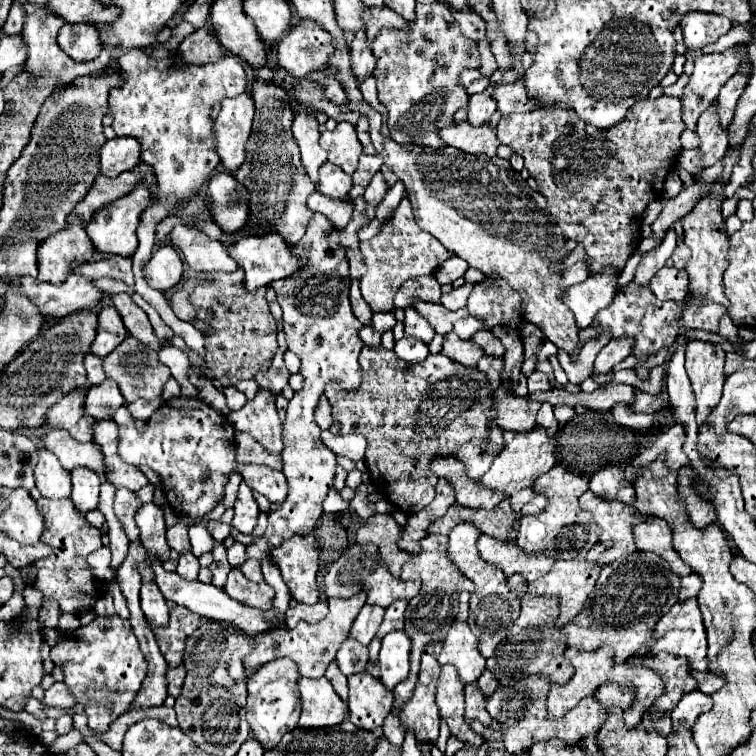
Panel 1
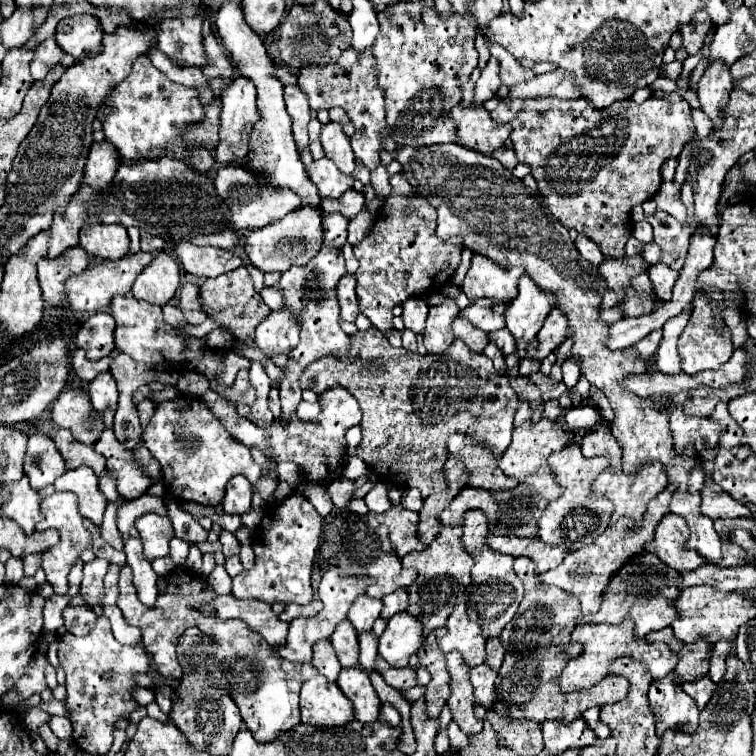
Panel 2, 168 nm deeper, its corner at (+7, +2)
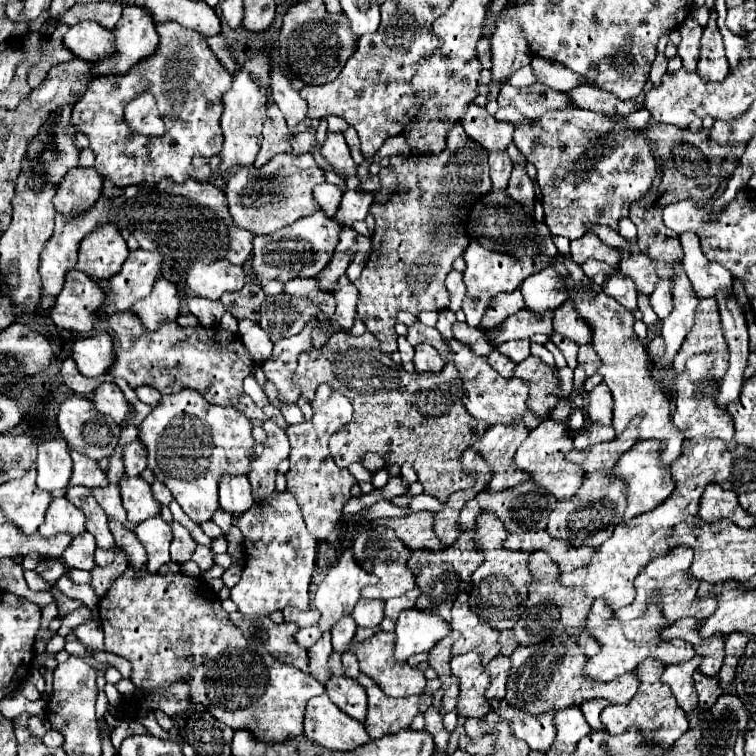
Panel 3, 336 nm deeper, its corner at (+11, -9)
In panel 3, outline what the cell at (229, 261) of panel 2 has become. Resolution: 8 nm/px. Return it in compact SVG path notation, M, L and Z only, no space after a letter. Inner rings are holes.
M221 259L215 263L191 263L187 267L187 285L195 295L219 299L225 291L239 291L245 285L243 269Z

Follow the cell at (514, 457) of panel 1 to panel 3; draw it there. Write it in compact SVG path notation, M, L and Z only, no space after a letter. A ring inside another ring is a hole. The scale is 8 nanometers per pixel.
M553 419L543 421L537 429L529 433L529 437L521 443L521 447L515 453L515 465L529 473L529 479L535 481L539 487L545 487L551 491L551 495L561 501L561 499L571 499L583 479L583 473L577 465L565 461L565 453L573 449L573 433L565 423L557 423Z

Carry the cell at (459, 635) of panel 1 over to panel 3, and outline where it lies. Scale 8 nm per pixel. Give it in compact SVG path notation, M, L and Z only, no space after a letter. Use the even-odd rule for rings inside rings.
M461 593L455 599L451 615L451 629L459 631L459 639L451 647L451 657L463 655L467 651L477 651L481 655L481 661L487 665L499 653L499 631L491 629L475 613L471 613L467 593Z

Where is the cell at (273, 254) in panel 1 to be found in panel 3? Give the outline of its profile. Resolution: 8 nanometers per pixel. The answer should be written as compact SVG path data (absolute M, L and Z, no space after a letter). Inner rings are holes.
M317 209L313 215L297 219L297 223L291 223L289 227L283 227L271 235L255 237L253 239L253 273L259 279L261 285L275 279L279 283L287 283L295 277L313 277L317 275L325 263L331 259L335 245L339 241L341 225L327 217L321 209Z

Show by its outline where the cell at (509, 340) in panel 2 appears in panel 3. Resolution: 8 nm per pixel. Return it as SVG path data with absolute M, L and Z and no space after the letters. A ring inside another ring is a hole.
M515 339L515 341L507 341L503 345L497 347L497 351L505 357L509 357L511 361L523 361L529 357L529 339Z

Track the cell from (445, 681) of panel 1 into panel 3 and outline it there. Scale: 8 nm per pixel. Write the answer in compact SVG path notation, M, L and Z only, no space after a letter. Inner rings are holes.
M469 651L465 655L451 659L451 671L459 679L459 699L457 699L457 715L459 717L475 717L483 719L489 713L489 701L483 697L485 687L489 685L489 675L481 665L479 653Z

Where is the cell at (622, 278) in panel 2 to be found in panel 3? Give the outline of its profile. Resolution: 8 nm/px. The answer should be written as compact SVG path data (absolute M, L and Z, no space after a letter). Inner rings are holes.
M643 253L631 255L627 261L621 261L619 263L619 273L633 279L633 283L637 285L637 293L649 295L655 289L655 283L657 283L655 265Z

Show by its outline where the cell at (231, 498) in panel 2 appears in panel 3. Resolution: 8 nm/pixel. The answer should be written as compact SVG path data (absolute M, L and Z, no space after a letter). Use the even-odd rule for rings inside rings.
M223 477L219 483L219 503L229 515L241 515L253 505L247 477Z

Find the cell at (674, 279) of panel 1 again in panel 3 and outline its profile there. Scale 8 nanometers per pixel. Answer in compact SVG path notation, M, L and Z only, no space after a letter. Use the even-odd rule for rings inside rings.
M659 279L655 291L651 293L651 307L657 313L659 319L665 319L669 311L673 309L673 299L671 299L671 281L669 279Z

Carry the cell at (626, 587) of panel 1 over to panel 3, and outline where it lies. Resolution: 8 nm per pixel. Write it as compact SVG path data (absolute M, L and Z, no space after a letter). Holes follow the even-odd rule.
M677 547L663 557L649 561L647 567L639 573L639 579L635 581L635 591L637 591L635 601L631 605L615 611L615 617L621 621L631 621L631 619L635 619L647 611L649 601L655 601L661 607L665 627L669 627L669 625L677 623L679 619L685 619L685 617L693 617L697 621L703 621L705 617L713 615L713 611L717 609L717 603L713 599L699 599L697 597L697 585L699 583L693 579L687 579L687 575L685 575L691 559L693 559L693 551L689 551L689 547Z

